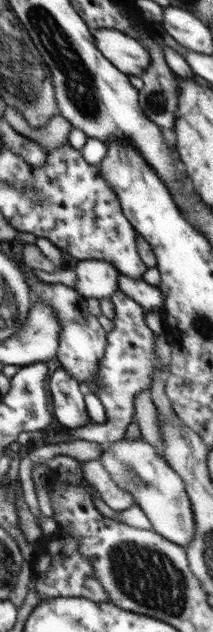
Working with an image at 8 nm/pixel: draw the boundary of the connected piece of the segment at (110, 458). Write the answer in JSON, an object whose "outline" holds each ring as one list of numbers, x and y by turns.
{"outline":[[142,438,107,442,103,447,100,462,111,479,132,494,155,532,187,549,196,532,196,521,191,500,180,476,157,454,155,447]]}

